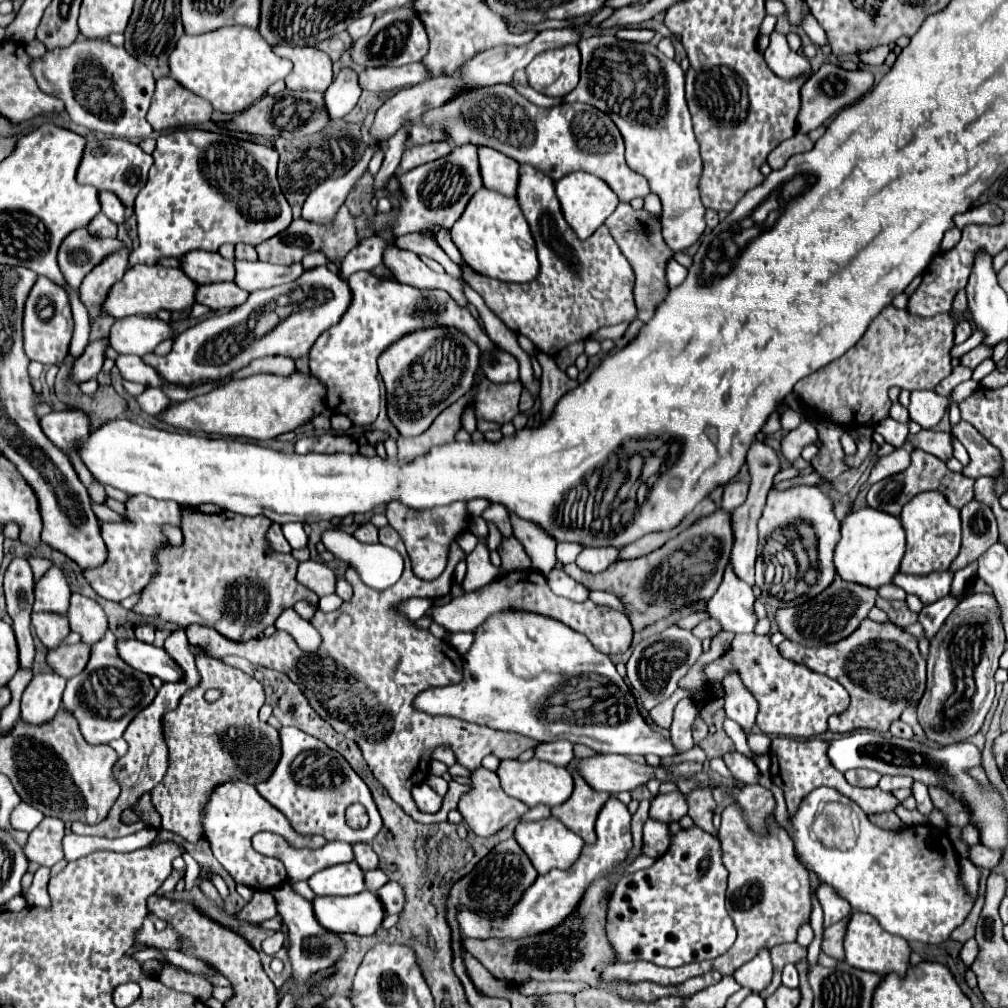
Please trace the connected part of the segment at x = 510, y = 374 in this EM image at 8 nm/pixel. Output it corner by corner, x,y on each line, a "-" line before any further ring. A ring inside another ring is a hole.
506,351
482,353
482,369
492,383
518,381
518,361

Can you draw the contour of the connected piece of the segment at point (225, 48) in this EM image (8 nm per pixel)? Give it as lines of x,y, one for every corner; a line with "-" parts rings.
222,27
212,33
184,35
168,57
170,77
188,91
210,101
220,113
240,113
266,95
266,89
292,71
292,63
272,53
266,39
250,27

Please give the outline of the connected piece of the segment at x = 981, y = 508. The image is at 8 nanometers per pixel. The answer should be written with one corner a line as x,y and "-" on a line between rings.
972,499
962,509
962,549
958,557
952,561
948,571
956,573
958,569
964,569
996,541
998,541
998,527
992,509

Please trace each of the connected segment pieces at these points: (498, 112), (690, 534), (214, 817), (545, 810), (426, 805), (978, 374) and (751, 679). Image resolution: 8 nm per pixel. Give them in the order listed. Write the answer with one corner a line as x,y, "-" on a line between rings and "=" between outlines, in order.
494,85
494,87
484,87
480,91
470,91
466,95
456,97
452,103
426,111
422,115
422,121
426,125
440,125
448,131
448,137
452,139
454,145
486,145
492,147
496,151
502,151
504,155
520,161
520,163
528,163
532,167
536,167
538,171
544,171
550,179
558,181
568,173
574,171
586,171
592,173
600,179
604,179
612,191
618,195
620,201
630,201
634,197
646,197
650,193
648,181
630,171
626,161
624,161
624,141
620,131
614,127
612,119
602,113
600,109
586,105
586,103
562,103
558,107
536,107
530,101
526,101
522,95
518,95
510,85
=
716,509
712,515
700,517
696,523
686,527
682,533
666,541
660,549
632,559
632,561
616,561
602,573
584,573
574,563
564,565
564,571
578,583
588,589
610,591
624,605
628,619
632,623
634,633
644,627
678,613
700,599
710,599
716,593
716,587
722,583
722,575
730,563
734,535
732,535
732,519
724,509
=
228,781
220,787
212,789
212,795
208,795
208,801
204,805
204,839
210,843
210,849
214,857
222,863
222,867
232,875
236,883
242,883
254,891
270,891
282,883
286,883
286,869
284,865
274,859
260,855
252,847
252,837
260,831
270,831
282,835
290,845
294,847
322,847
326,839
322,835
300,835
298,831
288,825
288,819
272,807
254,785
248,785
244,781
=
543,804
530,808
529,811
521,818
521,821
538,821
550,816
551,809
=
426,782
414,785
411,793
414,801
416,801
416,807
420,807
420,811
424,811
424,813
436,813
436,811
440,811
443,798
434,793
426,785
=
991,358
984,360
980,363
980,367
974,371
972,379
974,381
980,382
980,379
983,379
986,375
990,374
996,368
996,364
992,361
=
748,633
748,635
736,635
730,649
726,651
726,655
704,665
704,685
700,689
688,691
688,689
680,687
670,699
666,699
656,709
652,709
648,713
648,719
658,727
668,729
672,723
674,707
680,699
688,697
694,703
710,701
714,695
714,683
722,685
724,675
728,675
732,671
738,671
744,687
748,687
748,691
760,703
760,731
766,735
786,735
786,737
820,735
828,729
826,727
828,717
834,713
842,713
850,705
848,691
840,683
836,683
834,679
830,679
826,675
814,673
804,665
784,659
780,655
778,647
774,647
770,643
770,635

